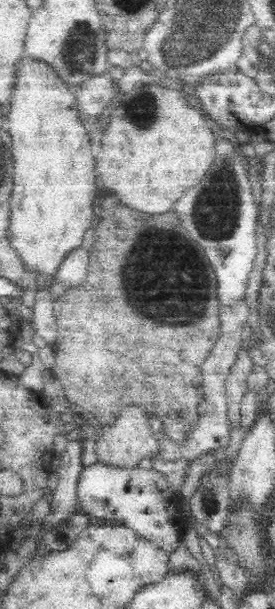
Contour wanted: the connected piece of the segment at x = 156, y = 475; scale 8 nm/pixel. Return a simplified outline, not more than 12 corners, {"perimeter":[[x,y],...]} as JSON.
{"perimeter":[[84,464],[81,510],[171,554],[177,494],[152,466]]}

